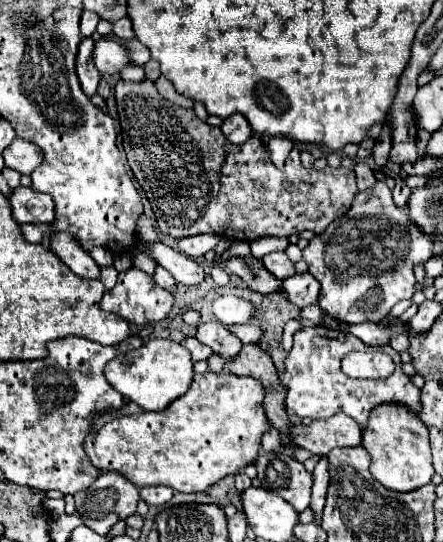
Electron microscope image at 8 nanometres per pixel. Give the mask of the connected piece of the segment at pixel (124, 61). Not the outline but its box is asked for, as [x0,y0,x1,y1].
[93,39,129,75]

